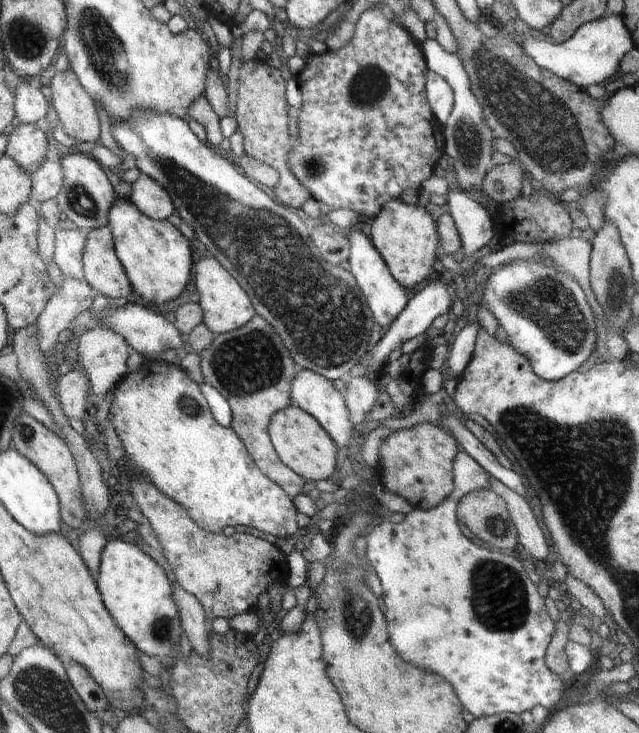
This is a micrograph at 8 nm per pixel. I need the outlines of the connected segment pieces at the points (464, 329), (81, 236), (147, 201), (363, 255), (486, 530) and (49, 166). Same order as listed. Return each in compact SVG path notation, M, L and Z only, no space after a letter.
M475 319L472 323L462 323L460 332L452 342L452 350L448 352L448 367L454 374L460 375L468 366L475 349L477 334L482 329L480 321Z
M55 228L55 249L53 262L64 275L75 279L84 279L83 250L86 232Z
M142 174L131 185L132 192L129 198L146 216L162 220L167 219L175 211L170 195L161 184L149 176Z
M350 231L347 236L349 242L349 255L346 267L352 271L359 289L366 297L368 306L373 314L375 324L386 329L389 324L406 308L408 296L405 288L391 275L386 266L386 261L376 250L374 243L362 231Z
M472 490L464 495L457 504L456 516L476 538L492 548L507 553L515 553L519 549L517 530L507 506L494 491Z
M44 161L31 175L29 202L39 205L56 198L60 190L63 174L59 162Z

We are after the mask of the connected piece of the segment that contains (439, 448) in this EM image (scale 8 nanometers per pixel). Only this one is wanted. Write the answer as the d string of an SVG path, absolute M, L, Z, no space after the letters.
M422 423L398 429L379 449L379 475L383 483L416 509L438 506L453 491L453 464L460 447L444 426Z

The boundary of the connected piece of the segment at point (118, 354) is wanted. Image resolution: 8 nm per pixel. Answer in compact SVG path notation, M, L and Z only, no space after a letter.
M90 329L77 338L79 366L89 378L91 388L91 403L94 397L100 404L108 390L114 390L119 382L122 382L128 374L126 360L128 360L128 346L126 339L112 329Z

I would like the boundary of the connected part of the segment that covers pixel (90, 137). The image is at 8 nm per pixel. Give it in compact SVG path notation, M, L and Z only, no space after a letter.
M70 68L58 71L50 84L52 104L64 132L83 142L99 143L100 120L93 98Z

